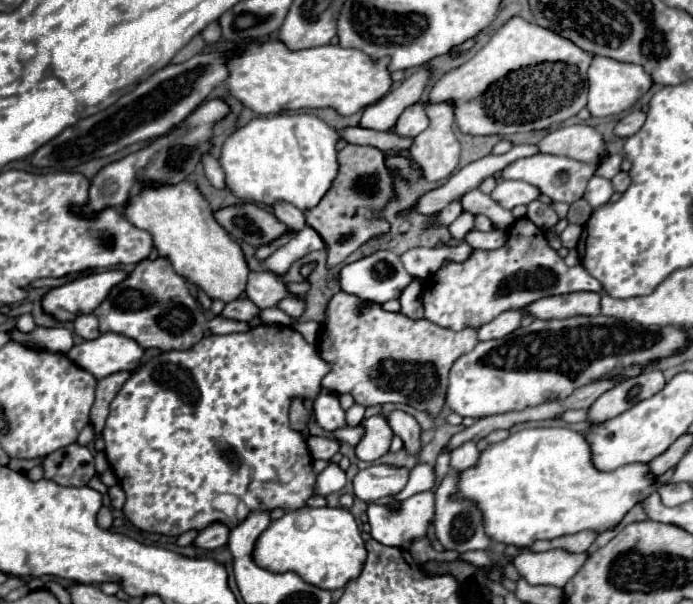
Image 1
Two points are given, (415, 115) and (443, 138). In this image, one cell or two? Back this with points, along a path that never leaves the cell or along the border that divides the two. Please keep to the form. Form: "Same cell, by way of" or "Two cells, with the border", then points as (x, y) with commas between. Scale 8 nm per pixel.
Two cells, with the border (414, 138), (417, 137), (419, 133), (422, 133), (429, 126), (430, 123), (430, 119), (427, 115), (427, 112), (425, 111), (423, 101)

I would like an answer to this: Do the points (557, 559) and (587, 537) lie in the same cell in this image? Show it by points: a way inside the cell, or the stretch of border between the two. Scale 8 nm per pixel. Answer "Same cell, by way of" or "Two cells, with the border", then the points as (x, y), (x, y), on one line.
Two cells, with the border (528, 547), (534, 553), (544, 553), (553, 549), (564, 549), (567, 553), (576, 554), (587, 552)

